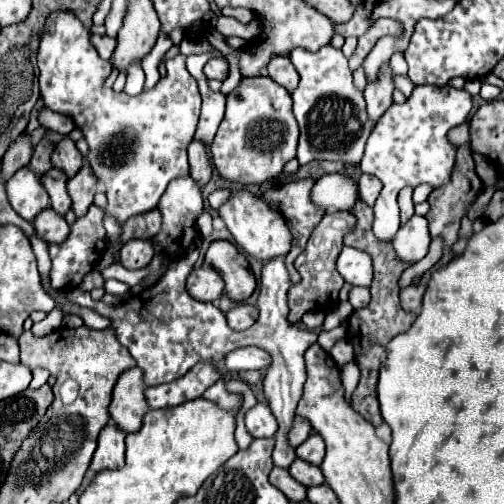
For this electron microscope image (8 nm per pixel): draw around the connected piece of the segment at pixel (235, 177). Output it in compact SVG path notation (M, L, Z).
M243 77L235 91L227 95L227 109L225 117L217 129L217 135L209 147L211 163L215 165L217 173L231 183L241 185L261 185L281 175L281 169L287 161L295 157L297 149L299 127L291 111L291 95L281 85L275 85L271 77Z

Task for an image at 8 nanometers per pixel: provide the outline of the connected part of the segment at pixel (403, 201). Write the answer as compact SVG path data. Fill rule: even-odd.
M405 187L405 189L399 193L401 223L405 223L407 219L411 219L411 215L413 215L413 201L411 201L411 193L413 193L413 187Z

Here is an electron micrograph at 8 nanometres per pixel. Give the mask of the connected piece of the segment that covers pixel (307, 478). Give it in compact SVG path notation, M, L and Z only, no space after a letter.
M295 459L295 463L291 465L289 473L305 487L313 487L313 485L323 485L325 483L325 477L323 477L321 469L317 465L305 463L303 459Z

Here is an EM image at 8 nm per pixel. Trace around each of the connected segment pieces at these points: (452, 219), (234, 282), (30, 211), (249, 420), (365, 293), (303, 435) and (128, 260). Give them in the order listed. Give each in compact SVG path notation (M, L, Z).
M461 145L461 147L457 149L457 159L455 159L455 165L453 165L451 181L449 181L447 185L441 185L439 189L433 189L433 193L431 193L429 199L427 199L427 203L431 205L429 213L425 215L425 219L429 221L429 235L431 235L431 237L441 237L441 239L443 239L443 249L445 249L443 259L441 259L431 271L439 269L443 263L447 263L447 261L453 257L453 255L451 255L451 245L457 241L459 221L461 221L461 217L467 213L467 205L469 205L471 201L475 201L477 195L481 193L481 187L483 187L483 183L481 183L481 179L479 179L477 173L475 173L475 163L473 163L473 159L471 159L471 149L469 149L469 145Z
M213 241L205 253L205 261L217 269L225 281L225 293L231 301L245 301L257 287L255 275L249 269L247 259L229 241Z
M23 167L19 169L7 183L5 183L7 199L15 213L19 213L25 221L31 221L45 209L49 207L47 201L47 191L43 185L39 185L39 177L29 169Z
M257 403L251 411L247 411L245 425L253 437L273 437L277 433L277 421L265 403Z
M353 287L349 291L349 303L353 305L353 309L361 309L369 305L369 289L367 287Z
M295 417L295 425L291 427L291 433L289 433L289 441L293 447L299 447L307 437L311 435L311 423L303 417Z
M131 239L123 245L119 253L119 261L127 269L143 269L153 259L153 245L143 239Z

